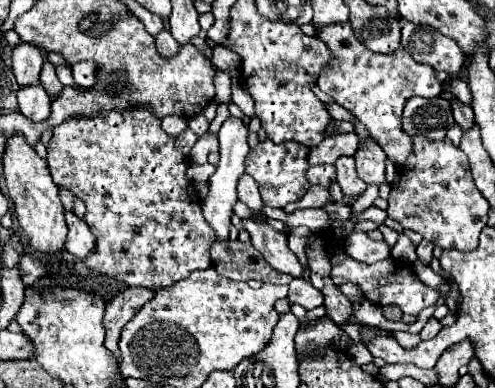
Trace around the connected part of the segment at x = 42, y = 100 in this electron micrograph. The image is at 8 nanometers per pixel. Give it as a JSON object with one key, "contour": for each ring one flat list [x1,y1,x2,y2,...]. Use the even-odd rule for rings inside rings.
{"contour":[[41,84,21,88,17,92,17,100,19,100,21,114,31,118,33,122,41,122,41,120,49,118,49,114,51,114,51,100,45,94,45,90,41,88]]}

